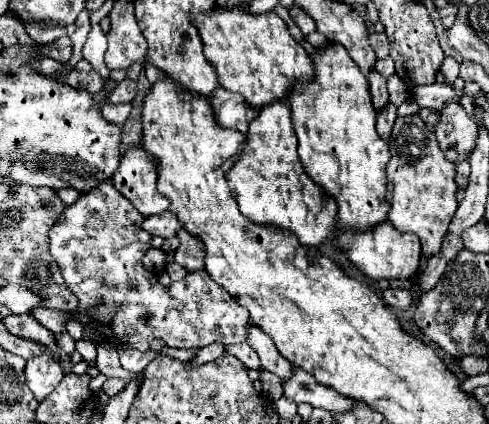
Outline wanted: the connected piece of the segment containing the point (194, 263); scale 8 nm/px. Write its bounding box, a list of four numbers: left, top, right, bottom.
[175,228,205,272]

